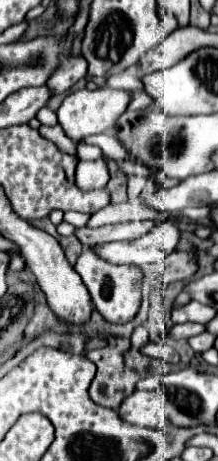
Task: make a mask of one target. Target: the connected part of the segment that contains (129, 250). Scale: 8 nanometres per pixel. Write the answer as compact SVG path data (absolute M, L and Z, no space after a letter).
M167 221L135 241L97 243L97 247L87 247L87 249L97 251L97 255L109 263L139 267L165 259L169 253L173 253L177 241L179 241L179 229L175 227L175 223Z

